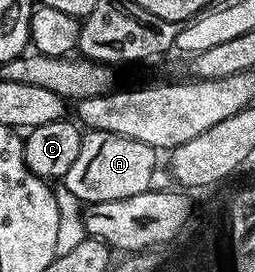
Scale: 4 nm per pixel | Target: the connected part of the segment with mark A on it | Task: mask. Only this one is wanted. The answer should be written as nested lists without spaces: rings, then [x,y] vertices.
[[[86,130],[81,136],[79,153],[67,169],[63,186],[77,199],[82,199],[82,204],[102,203],[103,201],[119,201],[127,197],[135,197],[139,193],[150,190],[154,186],[153,174],[157,171],[158,152],[151,145],[143,141],[131,141],[131,137],[119,137],[115,133]]]

